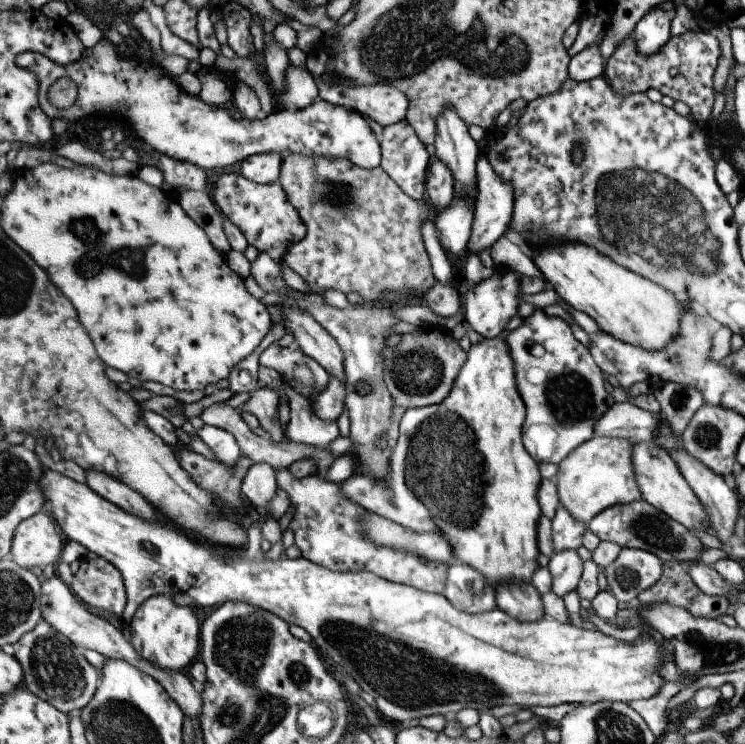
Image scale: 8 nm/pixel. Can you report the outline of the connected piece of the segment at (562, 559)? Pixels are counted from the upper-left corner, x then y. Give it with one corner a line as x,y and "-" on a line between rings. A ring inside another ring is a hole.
567,549
555,554
553,558
540,553
539,566
548,567
553,580
552,592
562,597
579,586
584,571
584,560
578,550

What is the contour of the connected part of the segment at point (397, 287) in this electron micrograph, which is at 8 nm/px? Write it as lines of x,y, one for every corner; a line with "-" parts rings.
291,153
284,158
279,179
308,228
308,235
290,246
282,264
303,276
313,293
331,289
345,294
357,292
365,304
373,305
385,304
385,301
379,300
385,290
402,293
417,289
416,297
400,296
397,304
411,302
411,298
418,298
421,293
430,291
436,280
421,236
421,224
429,218
429,208
409,196
382,166
367,170
353,164
349,157
330,159
328,156

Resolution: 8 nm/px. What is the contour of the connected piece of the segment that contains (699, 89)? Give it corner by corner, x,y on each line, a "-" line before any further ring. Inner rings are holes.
692,28
678,36
671,35
655,54
649,56
636,51
633,33
629,33
618,42
613,54
609,56
605,75
613,92
619,97
655,88
663,96
684,102
689,107
689,116
693,121
705,122
710,117
716,96
712,78
720,56
718,40
699,28
-
671,68
675,70
675,74
667,73

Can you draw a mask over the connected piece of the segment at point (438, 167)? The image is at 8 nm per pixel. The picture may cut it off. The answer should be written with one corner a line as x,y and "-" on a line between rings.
433,159
431,171
428,174
428,198
437,214
449,208
456,199
455,177
452,170
441,159

